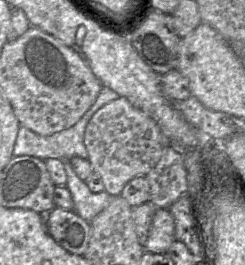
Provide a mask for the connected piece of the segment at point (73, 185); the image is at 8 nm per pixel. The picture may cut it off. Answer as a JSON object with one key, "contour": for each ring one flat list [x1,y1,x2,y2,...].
{"contour":[[70,160,62,161,67,175,66,187,73,201,73,211,82,219,90,222,108,205,112,196,106,191,91,192,87,184,74,172]]}

